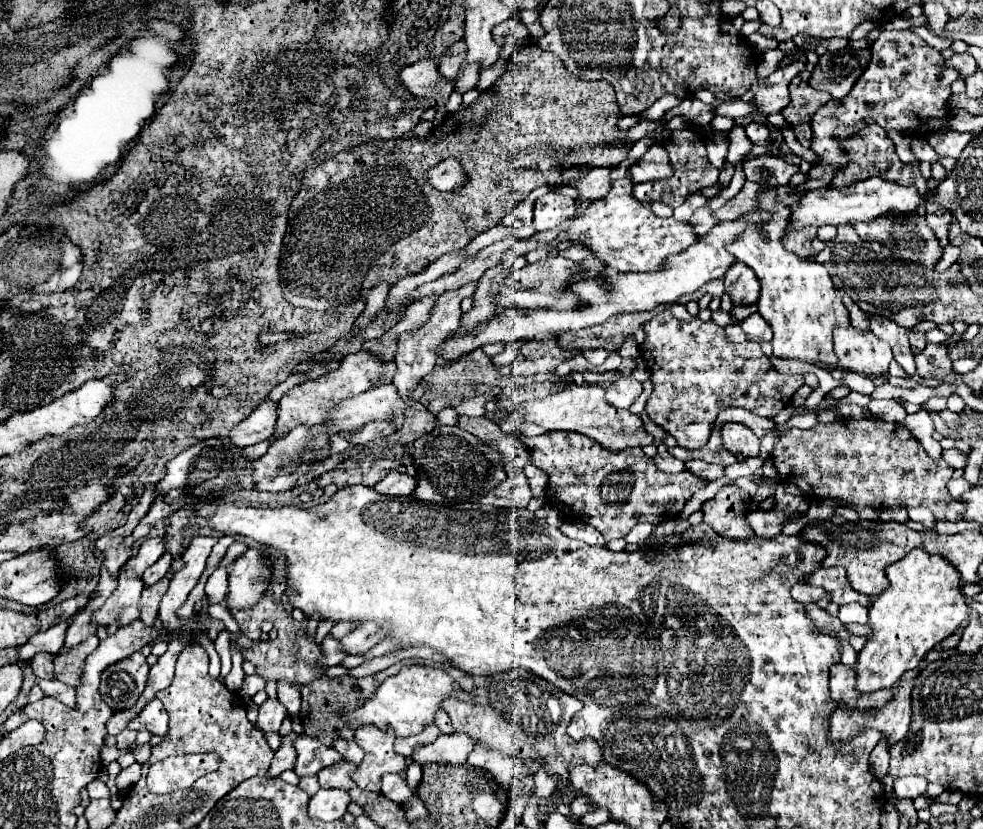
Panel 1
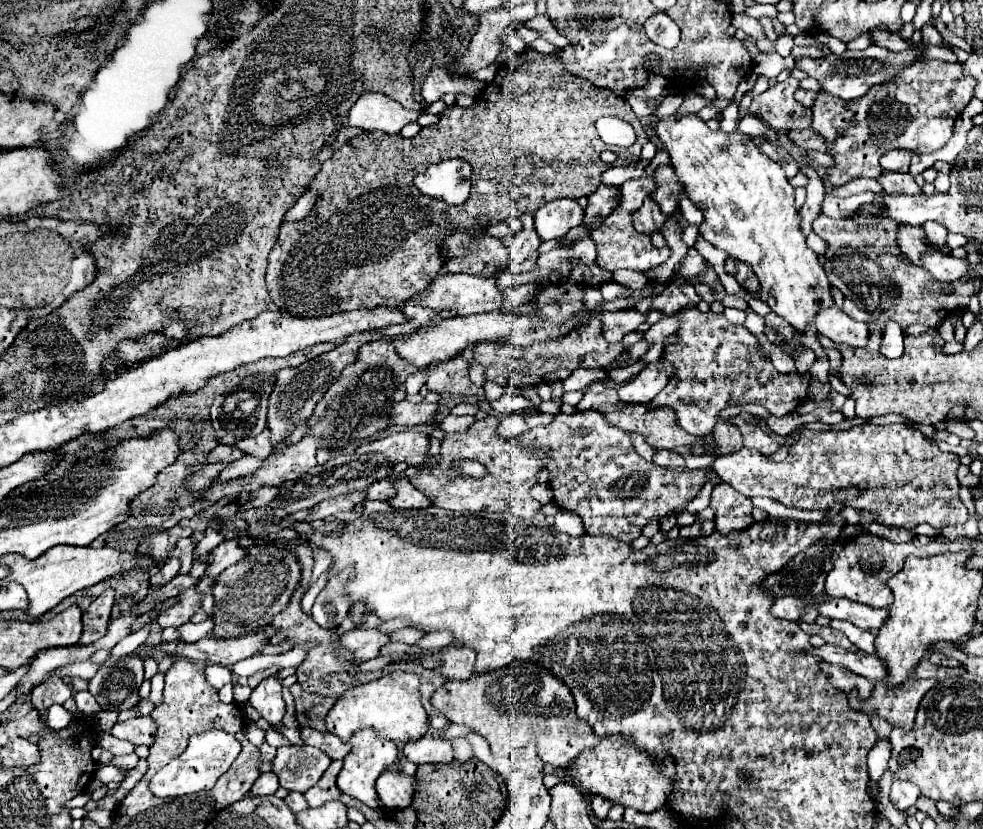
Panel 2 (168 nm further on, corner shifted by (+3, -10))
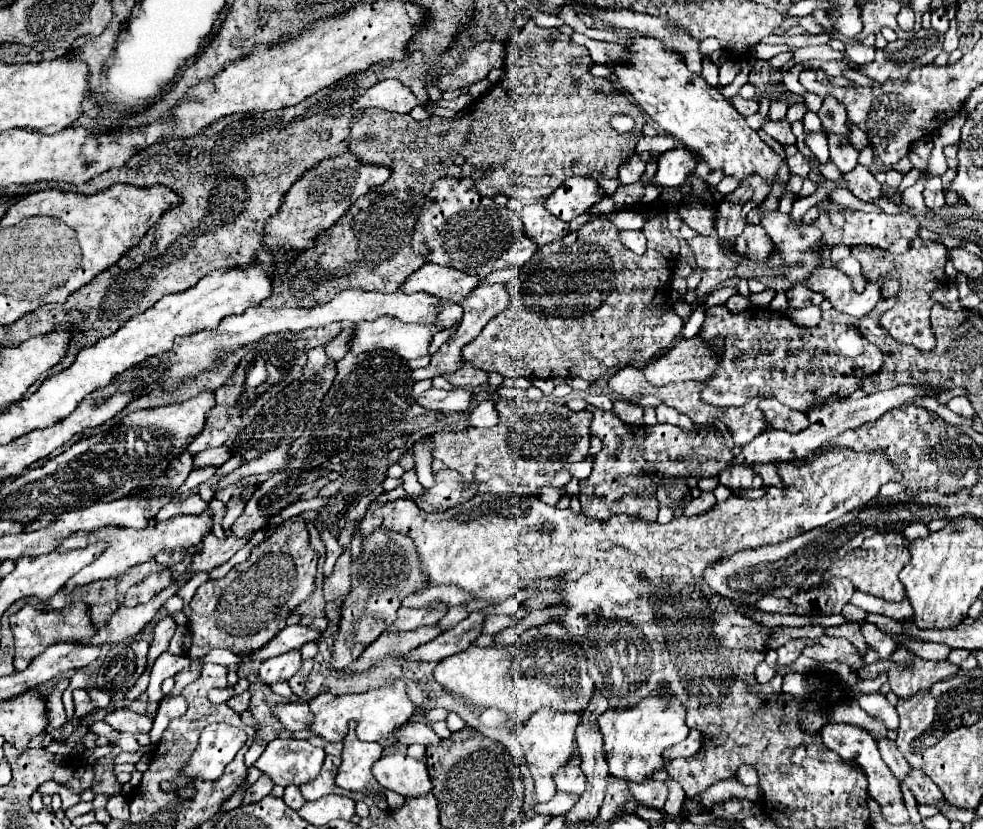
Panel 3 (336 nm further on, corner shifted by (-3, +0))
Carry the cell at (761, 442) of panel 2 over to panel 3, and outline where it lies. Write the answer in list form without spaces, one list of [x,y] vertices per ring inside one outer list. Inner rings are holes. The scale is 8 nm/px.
[[[762,398],[758,408],[764,412],[764,418],[766,418],[768,426],[774,428],[774,430],[786,430],[790,434],[794,434],[794,432],[798,434],[808,426],[808,416],[804,412],[790,410],[788,406],[780,404],[778,400]]]

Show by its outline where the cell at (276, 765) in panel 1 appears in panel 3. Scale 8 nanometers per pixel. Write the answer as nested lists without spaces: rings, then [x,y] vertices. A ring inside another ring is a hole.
[[[264,774],[256,780],[256,784],[254,786],[250,786],[246,792],[244,792],[244,802],[242,804],[246,804],[246,802],[258,802],[258,800],[262,800],[266,794],[270,794],[270,790],[274,788],[274,784],[270,782],[270,778],[266,778]]]

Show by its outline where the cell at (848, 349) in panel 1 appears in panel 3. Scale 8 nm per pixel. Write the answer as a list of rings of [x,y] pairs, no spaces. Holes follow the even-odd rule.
[[[834,266],[818,268],[810,278],[810,288],[820,292],[836,312],[854,318],[864,318],[880,298],[880,288],[872,282],[866,284],[864,294],[856,294],[850,286],[850,280]]]

